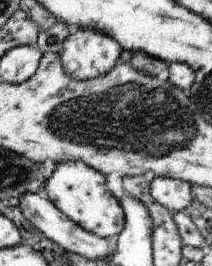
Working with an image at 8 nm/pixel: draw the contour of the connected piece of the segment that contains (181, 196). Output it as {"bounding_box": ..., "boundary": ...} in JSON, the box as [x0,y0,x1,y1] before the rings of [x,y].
{"bounding_box":[149,177,194,214],"boundary":[[[155,177],[149,188],[157,203],[172,214],[188,209],[194,199],[188,182],[171,177]]]}

